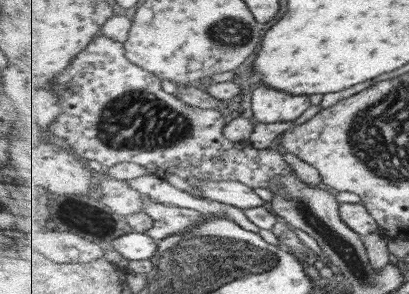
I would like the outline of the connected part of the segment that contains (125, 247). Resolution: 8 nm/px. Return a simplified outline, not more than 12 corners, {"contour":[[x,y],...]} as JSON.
{"contour":[[133,231],[113,239],[111,247],[128,260],[149,260],[159,241]]}

